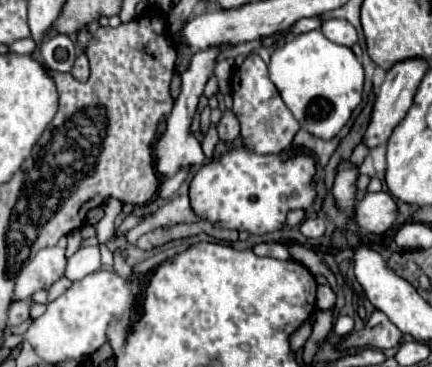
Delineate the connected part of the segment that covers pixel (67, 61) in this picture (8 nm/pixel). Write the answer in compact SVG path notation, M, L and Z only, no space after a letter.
M56 34L40 44L42 62L54 72L70 72L76 60L76 46L66 34Z

